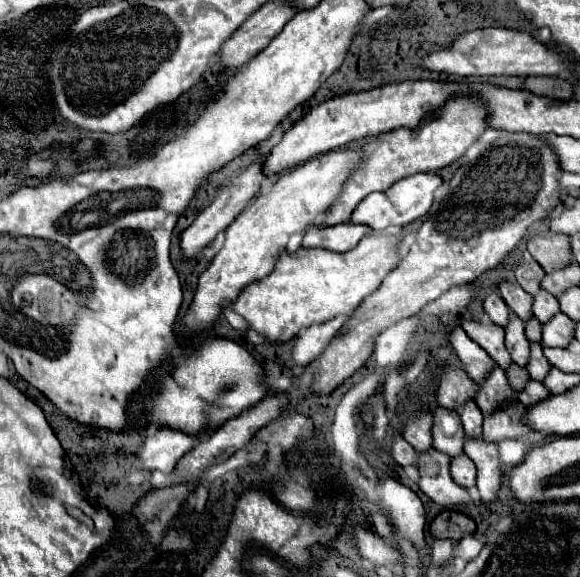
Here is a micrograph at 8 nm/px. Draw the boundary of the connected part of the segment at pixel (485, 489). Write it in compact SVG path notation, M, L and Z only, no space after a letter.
M482 438L464 440L464 454L478 468L478 490L482 502L490 504L498 498L498 490L502 486L502 470L498 458L498 444L488 444Z

